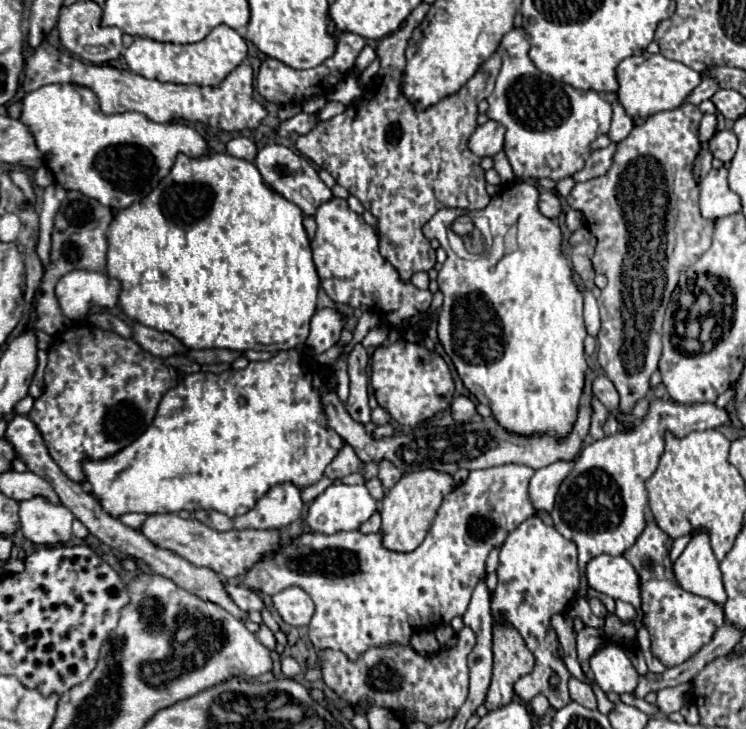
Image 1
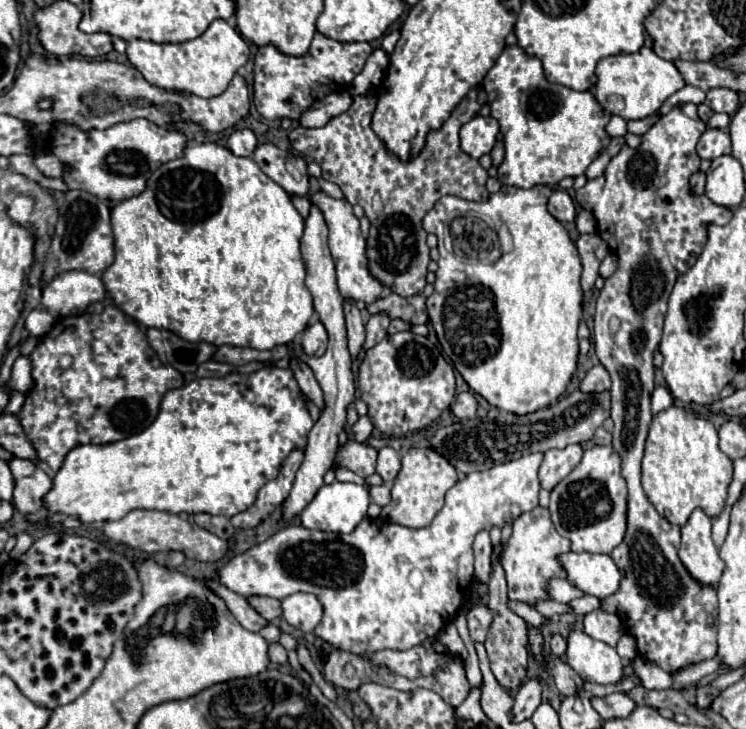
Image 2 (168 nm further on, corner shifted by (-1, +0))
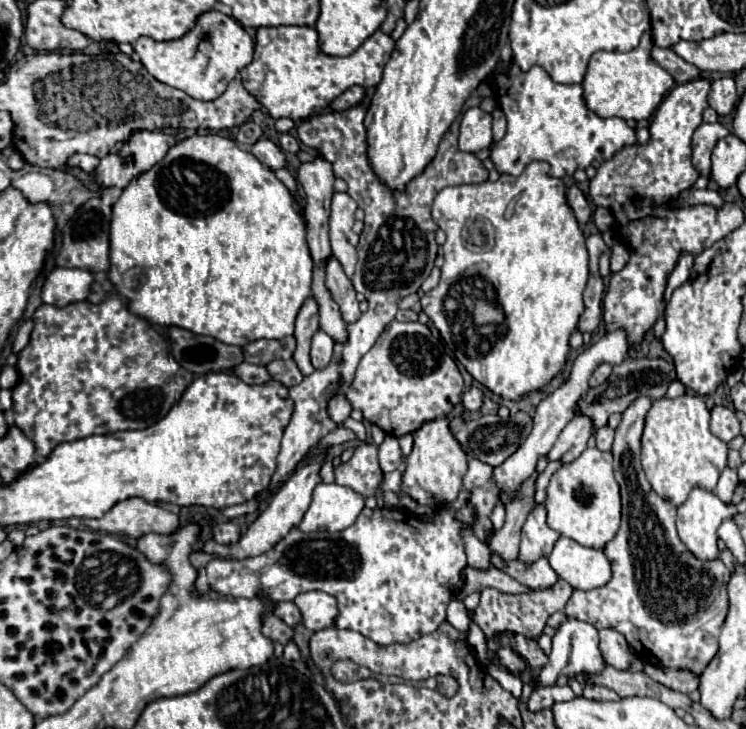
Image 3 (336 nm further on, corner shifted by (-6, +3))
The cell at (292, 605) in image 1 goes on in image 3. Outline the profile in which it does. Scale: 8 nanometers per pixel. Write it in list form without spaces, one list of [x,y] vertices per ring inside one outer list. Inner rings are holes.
[[[308,591],[300,593],[294,603],[302,611],[302,623],[310,631],[320,631],[334,625],[334,619],[338,617],[338,605],[336,599],[324,591]]]

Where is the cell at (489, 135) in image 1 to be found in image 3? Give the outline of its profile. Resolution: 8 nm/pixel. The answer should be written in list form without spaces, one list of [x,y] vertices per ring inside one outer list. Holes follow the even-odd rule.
[[[470,107],[460,121],[458,147],[468,153],[486,149],[492,141],[492,117],[480,107]]]

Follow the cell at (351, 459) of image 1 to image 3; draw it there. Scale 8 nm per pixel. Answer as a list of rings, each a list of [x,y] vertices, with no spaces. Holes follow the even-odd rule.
[[[372,443],[358,445],[354,455],[344,465],[334,467],[338,485],[354,489],[362,497],[370,497],[382,483],[382,469],[378,465],[378,447]]]

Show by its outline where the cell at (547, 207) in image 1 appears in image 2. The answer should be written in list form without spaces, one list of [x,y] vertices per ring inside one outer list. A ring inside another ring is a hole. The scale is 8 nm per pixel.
[[[553,190],[553,194],[549,196],[549,202],[547,202],[547,208],[563,224],[571,222],[575,218],[575,204],[565,190]]]

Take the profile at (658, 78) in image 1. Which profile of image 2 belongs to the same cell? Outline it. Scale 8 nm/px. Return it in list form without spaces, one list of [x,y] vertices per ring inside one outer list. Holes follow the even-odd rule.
[[[643,46],[635,54],[617,54],[601,60],[597,64],[597,84],[593,92],[607,112],[617,114],[623,120],[641,120],[659,112],[663,102],[683,86],[685,80],[677,66]]]

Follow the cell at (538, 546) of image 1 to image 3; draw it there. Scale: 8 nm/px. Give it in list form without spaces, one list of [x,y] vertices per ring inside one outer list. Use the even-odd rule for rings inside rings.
[[[536,505],[536,509],[528,515],[522,527],[522,543],[520,543],[520,557],[522,561],[534,561],[534,557],[548,557],[554,541],[558,541],[560,533],[554,533],[546,525],[546,509]]]

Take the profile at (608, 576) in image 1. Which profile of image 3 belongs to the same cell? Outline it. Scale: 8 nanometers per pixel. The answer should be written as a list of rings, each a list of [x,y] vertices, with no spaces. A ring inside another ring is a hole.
[[[560,537],[548,555],[550,567],[574,589],[596,589],[610,579],[610,561],[600,549],[582,547],[568,537]]]

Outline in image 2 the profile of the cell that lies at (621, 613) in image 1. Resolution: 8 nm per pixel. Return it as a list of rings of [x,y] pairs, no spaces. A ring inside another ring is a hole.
[[[583,596],[583,598],[577,598],[577,600],[569,602],[569,604],[573,604],[573,612],[577,612],[577,614],[585,616],[587,612],[595,610],[595,608],[601,604],[601,600],[599,600],[599,598],[595,598],[595,596]]]

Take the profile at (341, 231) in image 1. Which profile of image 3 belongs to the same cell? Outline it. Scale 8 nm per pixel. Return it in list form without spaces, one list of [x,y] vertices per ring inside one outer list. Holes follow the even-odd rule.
[[[334,193],[330,203],[330,247],[332,255],[342,263],[346,275],[352,277],[356,265],[358,235],[352,231],[356,201],[348,193]]]

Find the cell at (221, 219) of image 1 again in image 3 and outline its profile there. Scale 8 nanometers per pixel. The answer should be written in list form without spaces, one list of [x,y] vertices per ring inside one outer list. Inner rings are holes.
[[[192,135],[168,149],[166,157],[158,161],[150,171],[132,179],[122,191],[116,207],[112,207],[110,223],[110,271],[108,277],[116,291],[130,301],[130,311],[138,313],[154,325],[176,325],[198,335],[210,335],[222,343],[246,345],[256,339],[282,339],[294,333],[294,319],[302,301],[312,295],[312,257],[306,245],[306,227],[296,211],[290,191],[276,179],[276,175],[262,165],[252,153],[240,149],[232,139],[220,135]]]

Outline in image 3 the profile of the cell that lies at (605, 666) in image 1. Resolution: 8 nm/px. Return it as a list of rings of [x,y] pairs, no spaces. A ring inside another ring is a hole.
[[[566,619],[560,623],[552,637],[552,653],[548,657],[546,667],[540,671],[540,675],[534,679],[536,685],[554,685],[560,675],[574,677],[576,673],[600,673],[604,669],[604,661],[598,649],[598,631],[594,625],[578,621],[578,619]]]

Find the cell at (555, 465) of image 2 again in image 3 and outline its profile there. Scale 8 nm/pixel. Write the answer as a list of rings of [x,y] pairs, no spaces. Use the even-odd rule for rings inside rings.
[[[576,413],[574,419],[562,429],[556,445],[548,453],[548,459],[550,461],[560,459],[562,463],[574,461],[574,457],[578,457],[578,453],[582,453],[582,449],[586,449],[586,443],[592,433],[594,433],[592,419],[582,413]]]

